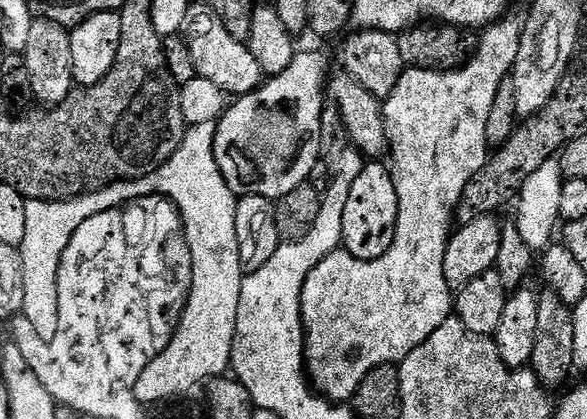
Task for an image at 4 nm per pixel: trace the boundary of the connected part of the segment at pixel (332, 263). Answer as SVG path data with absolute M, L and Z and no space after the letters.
M503 16L493 25L485 26L481 30L482 42L479 45L477 42L476 52L462 68L444 71L443 73L431 69L407 68L400 75L400 83L396 83L396 87L392 87L392 95L388 95L381 102L383 123L388 142L388 157L394 160L392 172L396 195L398 196L398 222L396 223L396 235L392 247L388 247L385 255L375 261L355 261L354 256L345 251L328 255L320 263L316 263L316 267L304 283L304 291L302 292L302 328L304 330L304 352L308 381L328 401L335 403L353 402L356 391L360 387L360 383L364 383L368 371L372 371L381 365L400 363L412 350L420 347L420 343L424 343L428 339L428 335L432 335L432 331L436 331L436 327L443 325L452 315L452 290L448 287L448 279L444 279L444 255L452 236L452 230L456 225L455 209L457 204L460 203L464 187L467 187L472 177L486 165L488 158L486 132L488 131L488 115L492 112L492 99L496 99L496 91L500 91L500 83L511 76L516 63L516 55L520 55L523 22L510 16Z

